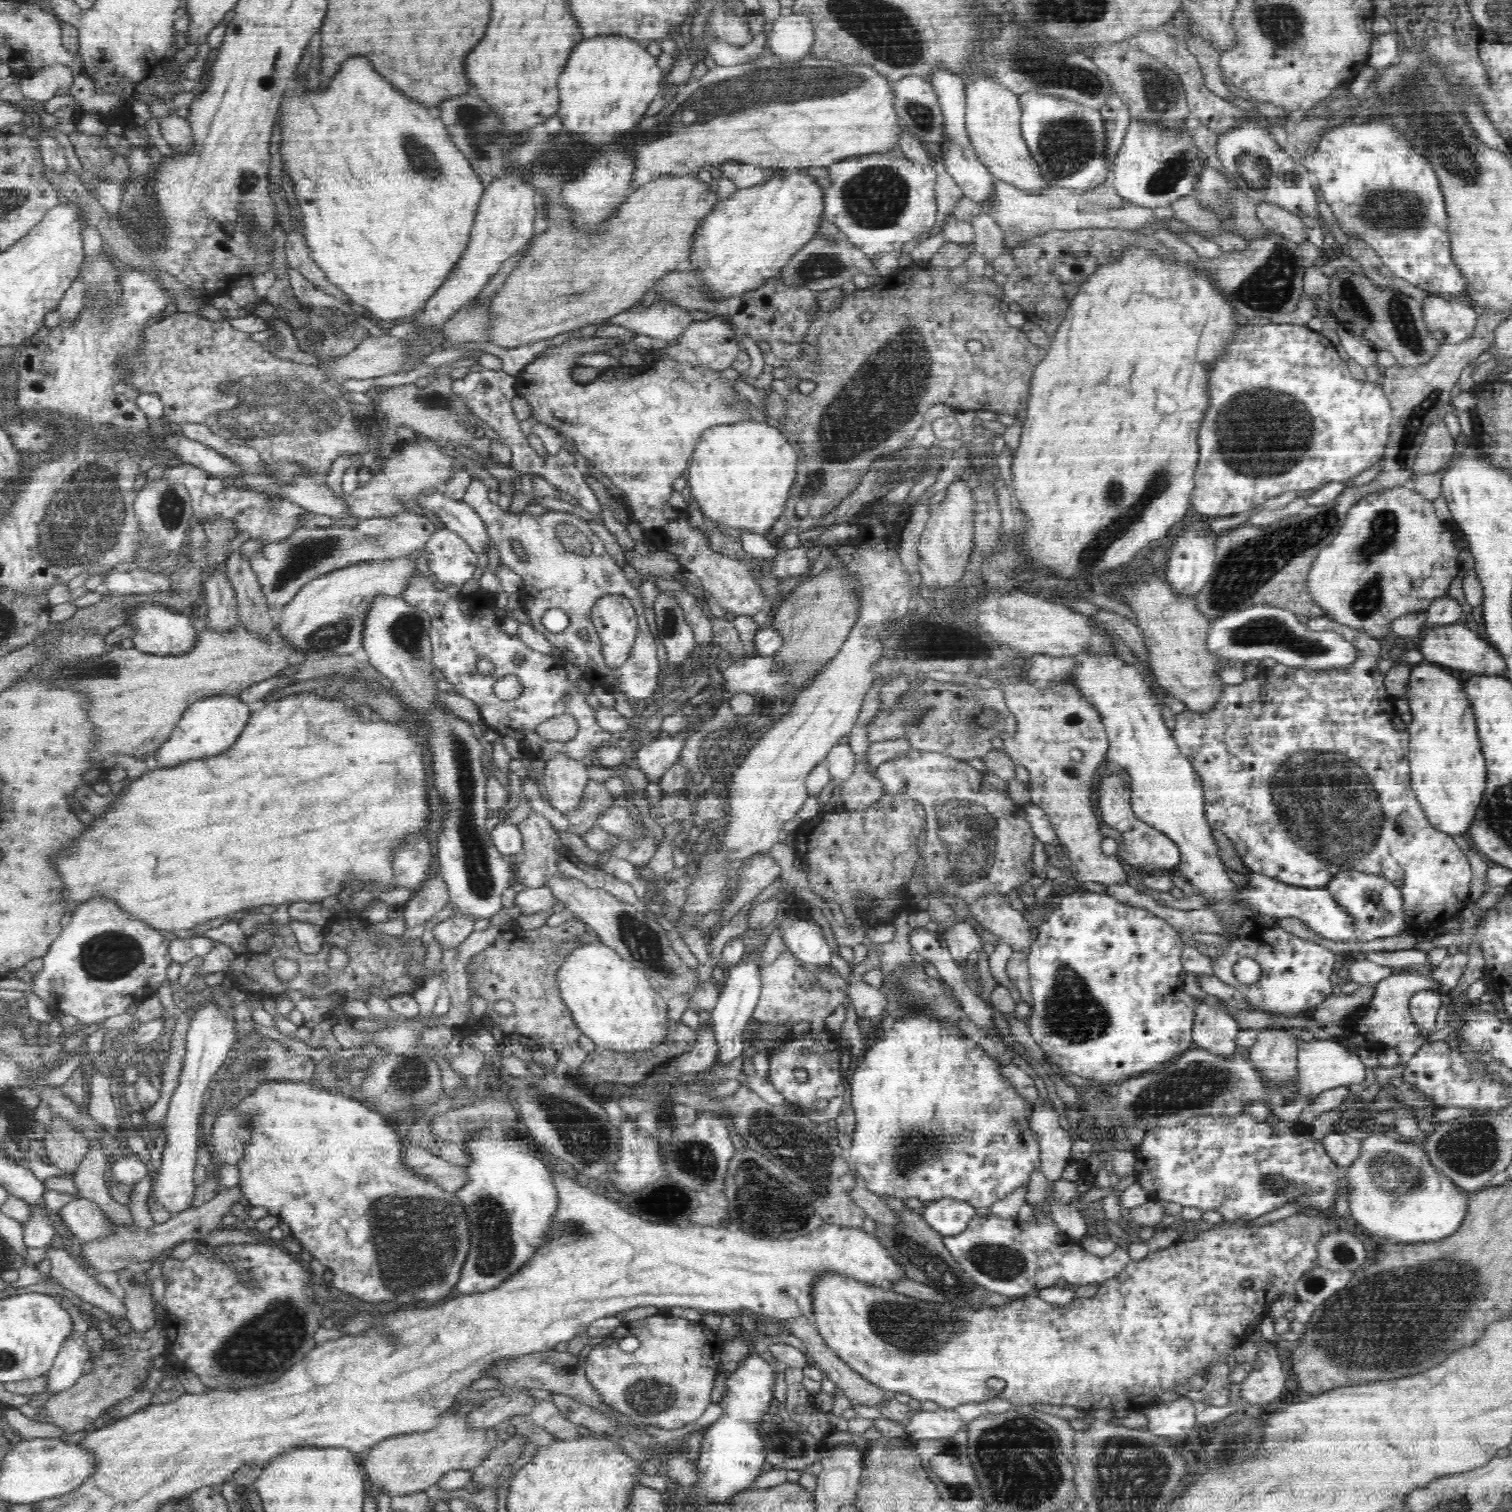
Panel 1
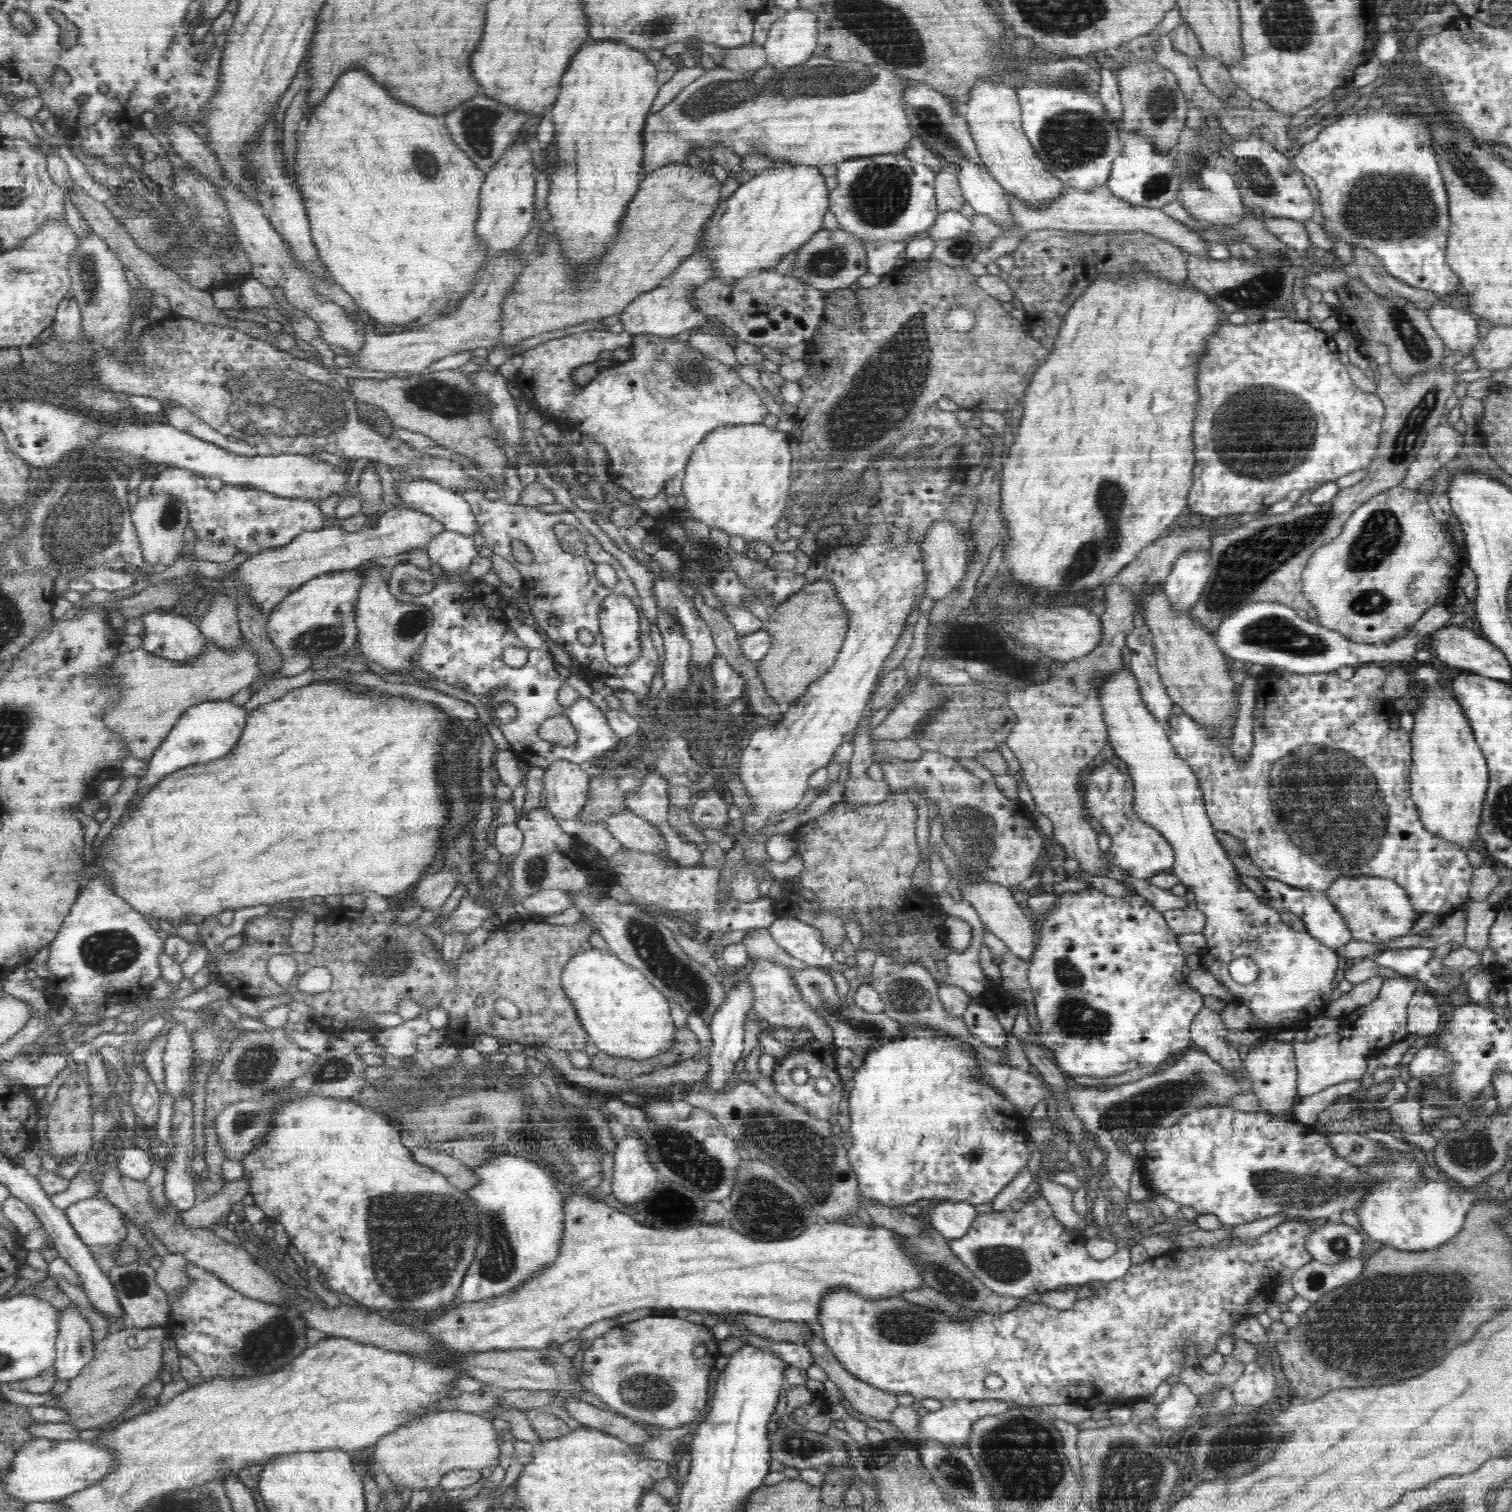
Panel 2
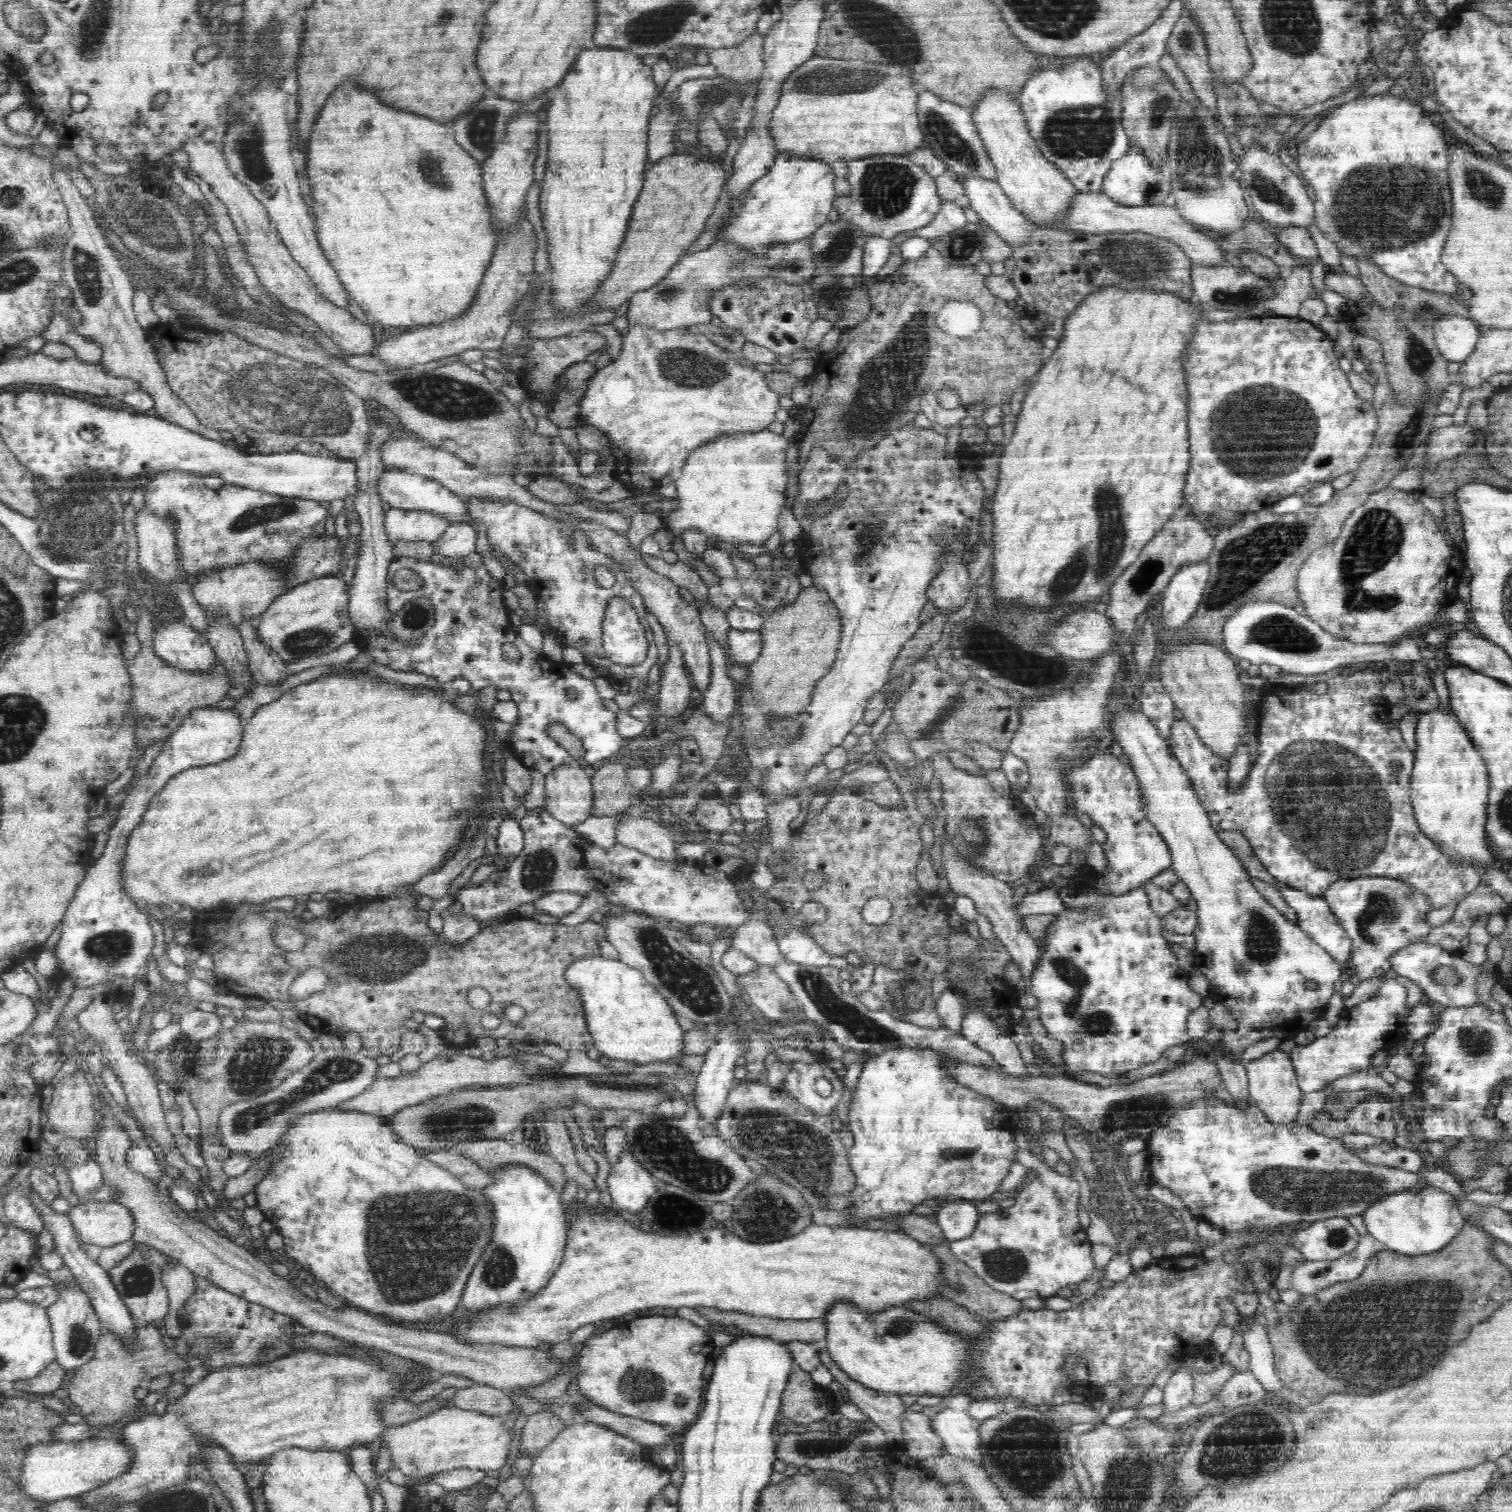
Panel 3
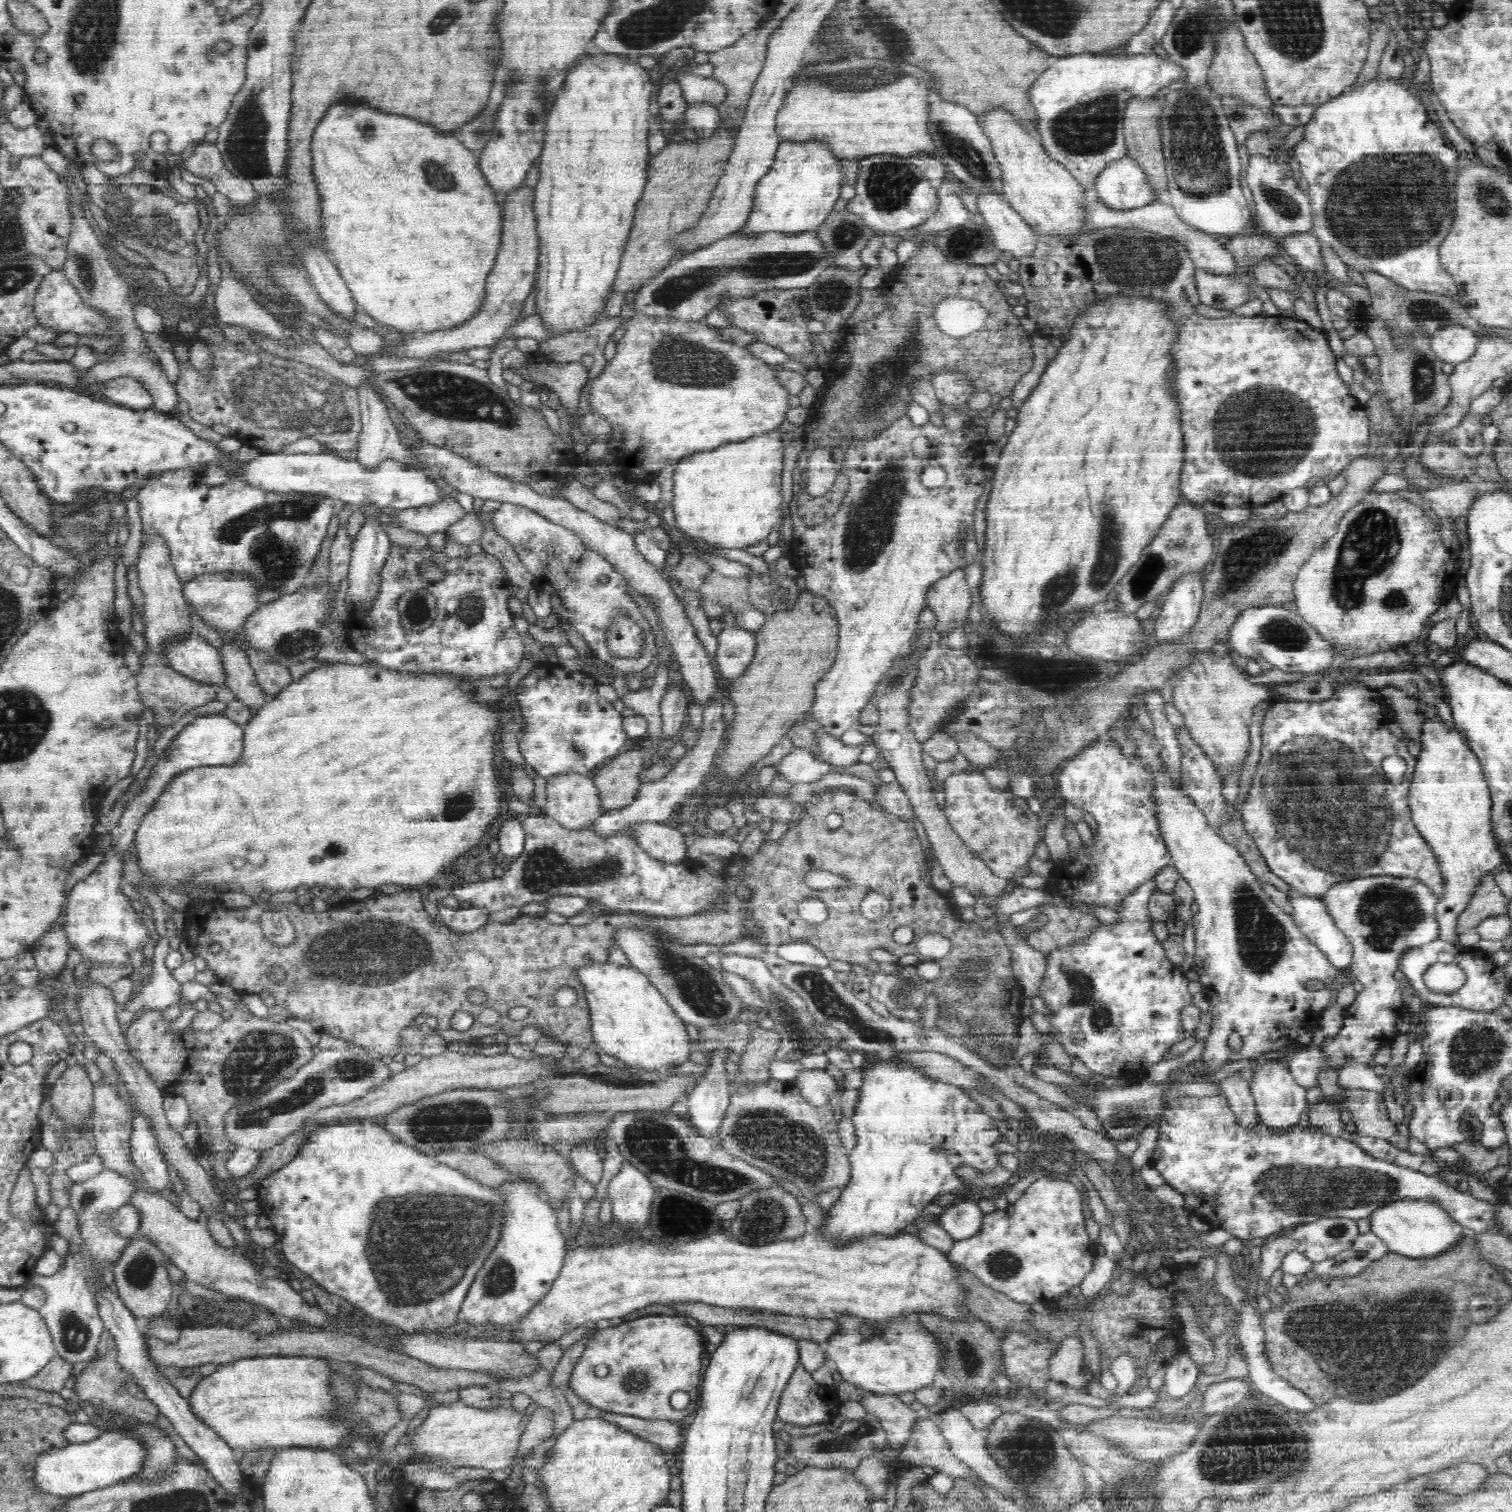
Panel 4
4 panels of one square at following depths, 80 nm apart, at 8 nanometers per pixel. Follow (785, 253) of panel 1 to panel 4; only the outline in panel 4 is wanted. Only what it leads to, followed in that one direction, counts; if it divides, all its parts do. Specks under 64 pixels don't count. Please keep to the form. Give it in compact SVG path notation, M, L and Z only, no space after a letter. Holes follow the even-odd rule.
M810 138L804 142L781 141L769 172L756 183L753 210L746 224L737 234L752 235L762 232L798 234L815 230L833 212L840 196L840 184L845 176L840 172L838 160L831 153L827 140Z

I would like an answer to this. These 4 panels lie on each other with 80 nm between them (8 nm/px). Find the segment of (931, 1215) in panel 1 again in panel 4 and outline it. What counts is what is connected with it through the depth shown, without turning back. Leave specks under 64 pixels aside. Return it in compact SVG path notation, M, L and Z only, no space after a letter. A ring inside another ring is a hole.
M978 1201L961 1202L950 1205L939 1215L939 1225L956 1241L978 1234L984 1212L978 1207Z

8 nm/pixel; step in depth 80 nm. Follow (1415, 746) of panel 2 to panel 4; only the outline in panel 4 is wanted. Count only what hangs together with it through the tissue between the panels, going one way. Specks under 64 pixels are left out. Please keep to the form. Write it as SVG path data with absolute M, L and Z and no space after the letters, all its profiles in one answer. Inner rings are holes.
M1430 716L1422 722L1421 752L1417 756L1415 771L1409 788L1409 807L1412 821L1418 832L1430 845L1440 865L1440 876L1444 879L1444 894L1437 900L1435 919L1439 923L1439 939L1444 942L1458 943L1459 934L1456 932L1458 915L1472 896L1474 889L1484 874L1494 872L1502 864L1502 852L1498 850L1498 842L1494 838L1491 815L1491 793L1484 778L1480 759L1468 748L1464 737L1449 728L1441 717L1432 719Z

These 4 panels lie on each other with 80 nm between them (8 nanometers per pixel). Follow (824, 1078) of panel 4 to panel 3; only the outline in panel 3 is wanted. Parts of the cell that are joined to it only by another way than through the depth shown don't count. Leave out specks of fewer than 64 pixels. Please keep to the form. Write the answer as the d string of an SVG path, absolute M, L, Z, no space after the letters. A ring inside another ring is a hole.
M824 1051L815 1054L820 1056L818 1062L812 1062L812 1064L805 1064L804 1061L792 1062L790 1072L786 1074L782 1082L782 1089L788 1091L792 1097L812 1111L820 1114L834 1112L835 1106L842 1098L844 1083L842 1078L838 1077L828 1066L829 1060L828 1057L824 1058L826 1056ZM818 1078L828 1078L831 1081L833 1090L829 1096L821 1096L816 1091L815 1084Z

